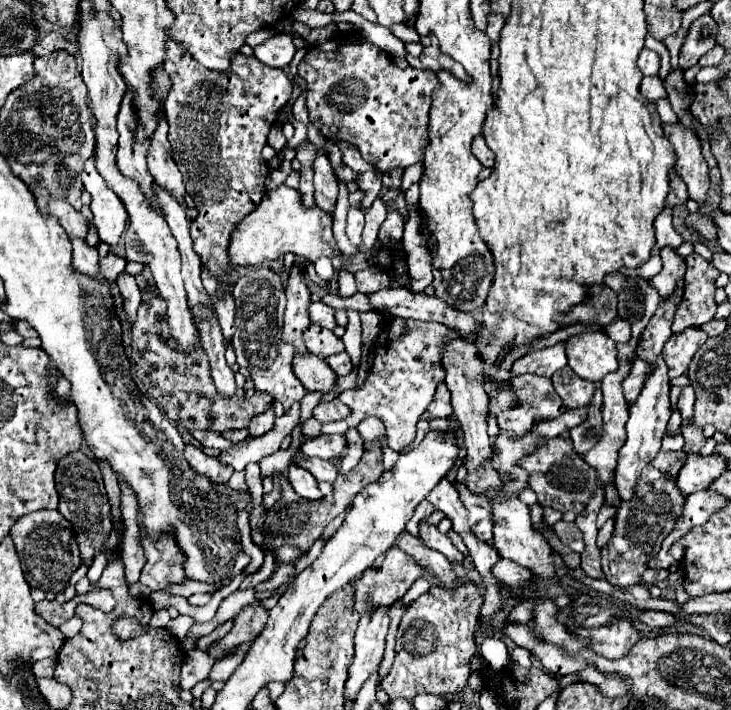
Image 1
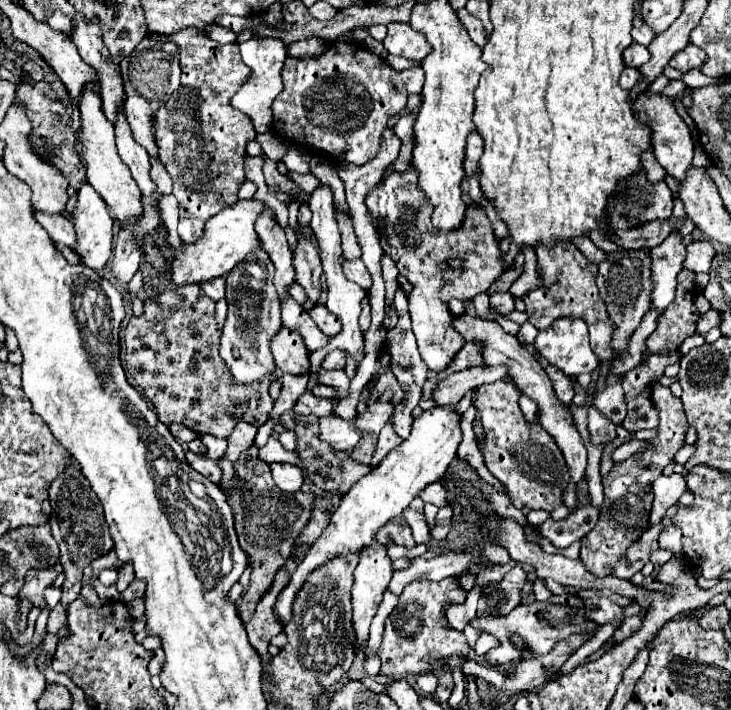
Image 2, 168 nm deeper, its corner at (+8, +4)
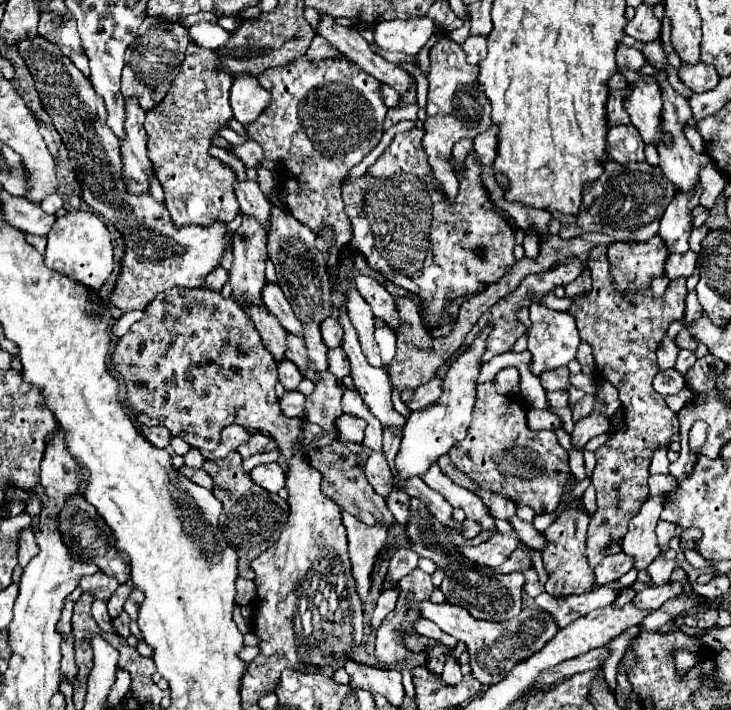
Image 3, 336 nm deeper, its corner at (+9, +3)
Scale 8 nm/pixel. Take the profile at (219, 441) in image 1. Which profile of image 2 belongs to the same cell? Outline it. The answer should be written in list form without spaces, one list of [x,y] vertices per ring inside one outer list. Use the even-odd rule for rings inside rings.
[[[171,424],[171,426],[169,426],[169,432],[171,432],[173,438],[177,438],[179,442],[191,442],[191,440],[199,438],[195,432],[191,432],[189,428],[181,428],[179,424]]]

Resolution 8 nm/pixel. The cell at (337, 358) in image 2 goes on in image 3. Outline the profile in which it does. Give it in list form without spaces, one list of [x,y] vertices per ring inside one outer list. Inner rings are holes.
[[[336,347],[336,349],[328,351],[328,371],[336,379],[342,379],[350,373],[350,361],[348,361],[348,355],[344,353],[344,349]]]

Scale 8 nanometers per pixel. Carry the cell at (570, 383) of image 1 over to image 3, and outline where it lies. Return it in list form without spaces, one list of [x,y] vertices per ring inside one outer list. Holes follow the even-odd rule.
[[[552,391],[552,393],[548,393],[548,403],[554,409],[566,407],[568,405],[568,391]]]

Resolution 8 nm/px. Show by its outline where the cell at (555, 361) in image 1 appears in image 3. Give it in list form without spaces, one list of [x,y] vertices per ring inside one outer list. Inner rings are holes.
[[[434,377],[432,381],[420,385],[416,391],[414,391],[414,399],[408,403],[408,407],[412,411],[418,411],[418,409],[424,409],[426,405],[432,405],[438,401],[438,397],[442,395],[442,379]]]

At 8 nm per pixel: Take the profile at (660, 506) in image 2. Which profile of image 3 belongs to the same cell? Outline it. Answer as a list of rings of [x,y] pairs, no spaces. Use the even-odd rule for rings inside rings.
[[[666,493],[650,497],[640,513],[630,519],[630,529],[622,541],[622,551],[634,557],[636,569],[646,569],[660,553],[656,543],[656,525],[660,521],[660,513],[666,505]]]

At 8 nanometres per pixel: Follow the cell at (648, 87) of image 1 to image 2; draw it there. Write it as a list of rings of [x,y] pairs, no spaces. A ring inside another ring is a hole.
[[[625,68],[619,78],[619,84],[621,84],[621,88],[631,90],[639,80],[641,80],[641,72],[637,68]]]

